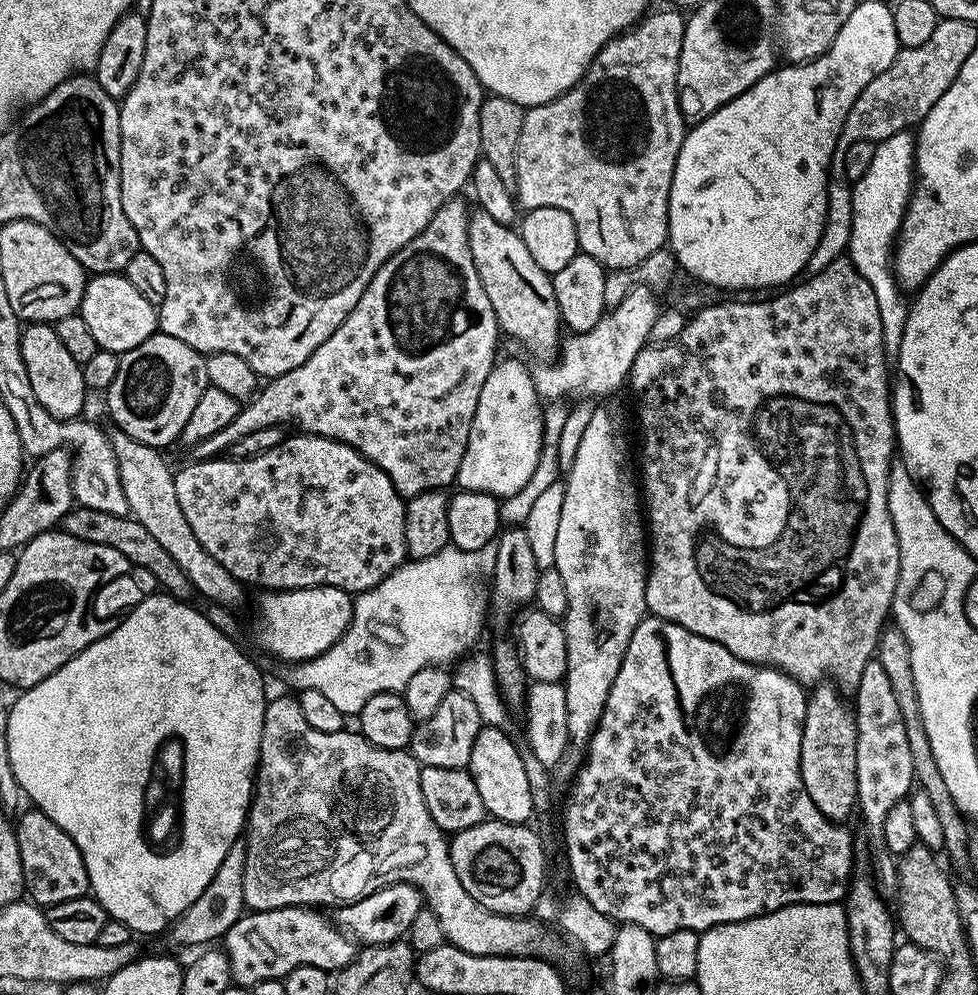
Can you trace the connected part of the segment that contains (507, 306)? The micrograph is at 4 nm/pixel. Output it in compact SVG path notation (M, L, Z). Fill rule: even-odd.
M476 210L469 215L468 241L478 278L482 278L482 290L486 290L490 306L494 306L501 333L521 340L537 356L537 361L551 361L562 347L562 321L558 298L554 298L552 276L534 262L519 231L507 224L494 222L490 214Z

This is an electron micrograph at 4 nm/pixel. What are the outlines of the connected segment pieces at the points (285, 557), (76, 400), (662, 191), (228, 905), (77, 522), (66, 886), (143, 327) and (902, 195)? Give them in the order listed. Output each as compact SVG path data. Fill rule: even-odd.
M307 434L289 435L283 444L268 449L257 456L246 457L244 460L231 458L213 458L211 460L197 460L188 462L184 469L175 473L178 503L190 524L198 542L205 547L206 553L217 559L234 578L245 586L257 584L260 590L273 592L289 592L299 588L317 588L318 586L334 586L349 594L359 594L378 586L395 569L405 563L406 524L404 518L405 497L394 490L390 478L378 467L367 460L356 448L331 440L325 436L310 436Z
M28 324L20 333L22 342L22 362L26 362L26 374L30 374L30 390L34 390L34 398L54 414L56 420L74 420L81 415L84 408L84 399L90 396L90 390L84 385L84 370L70 353L62 347L62 341L58 339L55 327L50 324Z
M653 11L651 14L645 15L640 23L633 24L627 32L621 32L592 59L591 66L584 71L584 78L578 81L569 92L563 92L561 96L545 104L536 104L533 108L527 109L524 114L522 134L518 138L518 150L516 151L516 182L514 185L517 193L524 192L523 207L525 209L557 208L566 210L566 214L570 214L570 218L574 218L580 252L594 258L605 270L637 268L642 262L646 262L646 258L650 258L650 254L654 254L659 248L668 244L668 195L674 178L674 166L678 162L678 154L682 150L682 142L686 135L686 121L680 112L676 93L678 58L682 54L682 38L686 20L679 11L671 11L656 13Z
M243 843L237 844L222 858L222 866L214 870L214 878L210 878L210 886L194 898L194 902L179 916L176 921L167 929L166 936L169 936L176 944L185 944L192 948L195 944L200 946L212 946L223 941L226 930L238 922L238 918L244 915L246 905L242 894L242 874L246 870L246 854Z
M74 506L65 514L62 530L74 538L82 538L82 542L98 542L98 546L114 546L114 550L118 550L126 557L129 565L150 570L150 574L154 574L157 585L167 595L175 596L177 600L182 601L189 599L190 585L182 567L174 562L170 554L162 548L161 543L142 526L142 523L133 519L131 515L106 514L106 510L90 510Z
M32 806L29 809L14 824L27 895L40 906L70 902L70 898L85 895L89 891L88 871L78 846L74 846L70 834L46 818L39 808Z
M106 272L96 274L85 283L79 316L86 318L86 326L94 334L94 342L105 352L123 354L134 350L146 338L150 338L158 328L157 305L146 302L134 286L122 274Z
M911 131L890 134L890 138L879 141L874 150L874 159L866 166L866 174L851 185L854 202L854 226L850 226L850 242L847 259L874 286L874 298L878 298L878 314L882 314L882 342L889 361L900 356L902 334L906 330L909 301L896 283L892 257L896 238L912 197L916 174L916 137ZM904 295L904 296L903 296Z

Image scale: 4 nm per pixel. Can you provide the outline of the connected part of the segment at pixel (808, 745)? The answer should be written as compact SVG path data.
M813 687L806 696L808 709L802 726L800 773L810 802L818 806L826 819L844 822L857 807L856 718L853 709L849 705L847 708L831 687L824 687Z

